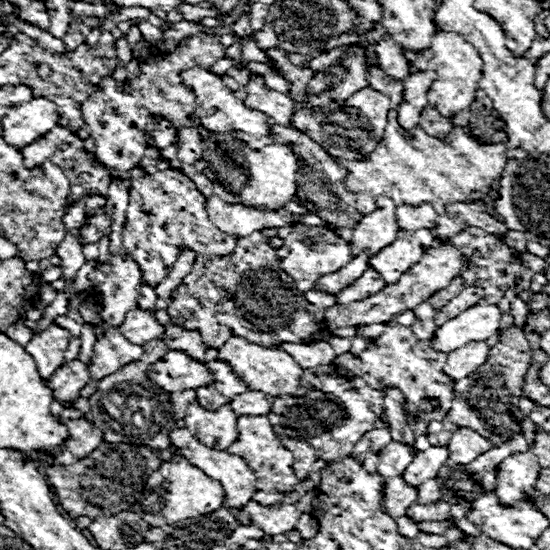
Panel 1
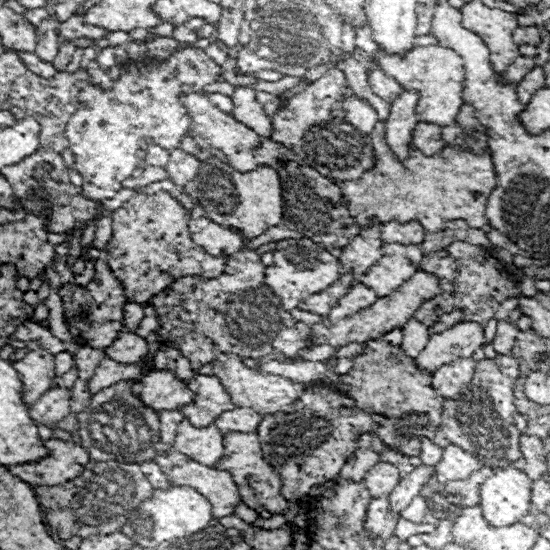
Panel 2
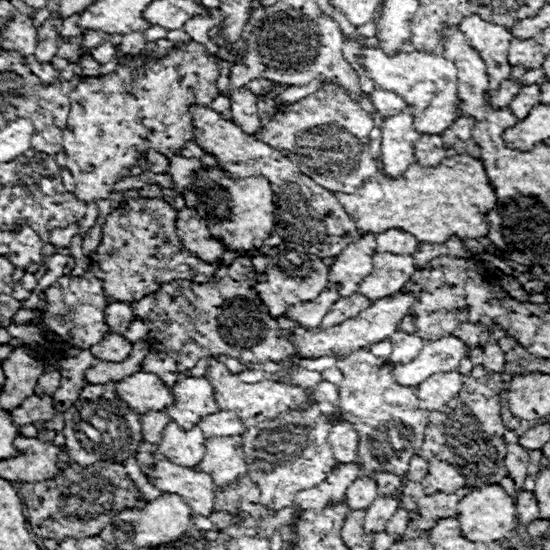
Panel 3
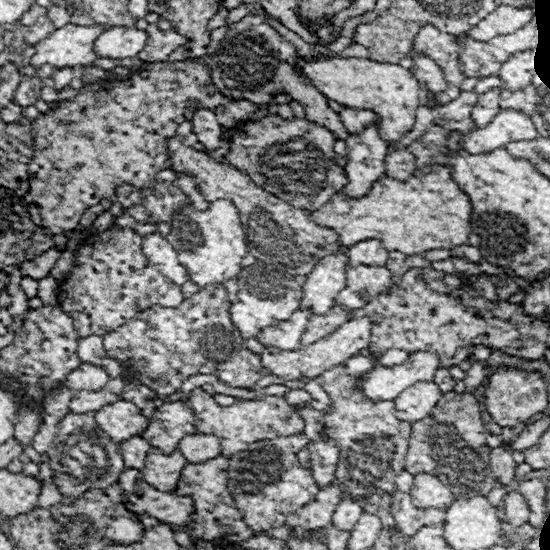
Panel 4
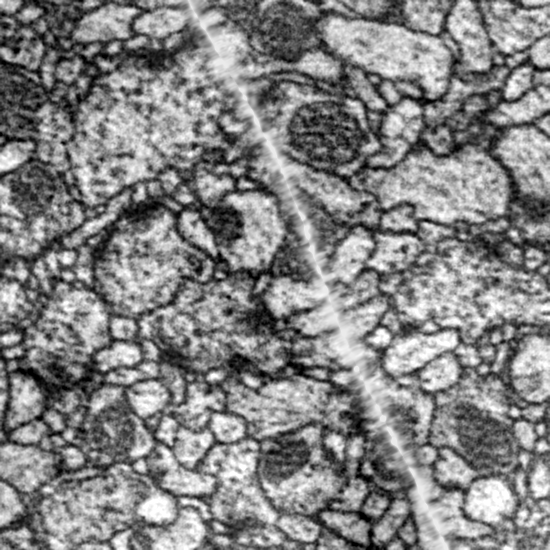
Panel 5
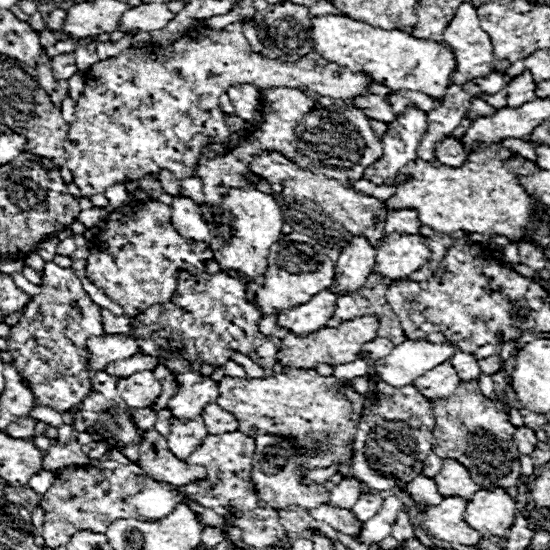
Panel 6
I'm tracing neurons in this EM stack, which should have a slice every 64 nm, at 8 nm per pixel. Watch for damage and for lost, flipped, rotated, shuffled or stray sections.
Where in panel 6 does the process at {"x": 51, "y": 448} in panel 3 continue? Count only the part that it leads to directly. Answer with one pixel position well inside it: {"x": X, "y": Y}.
{"x": 15, "y": 461}

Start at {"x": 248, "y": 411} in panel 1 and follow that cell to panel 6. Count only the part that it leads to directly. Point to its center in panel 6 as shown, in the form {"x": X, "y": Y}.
{"x": 219, "y": 422}

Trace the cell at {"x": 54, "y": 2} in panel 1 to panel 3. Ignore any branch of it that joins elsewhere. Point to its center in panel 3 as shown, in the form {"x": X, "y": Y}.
{"x": 49, "y": 41}

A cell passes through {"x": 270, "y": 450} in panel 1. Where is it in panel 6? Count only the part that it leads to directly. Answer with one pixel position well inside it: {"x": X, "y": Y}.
{"x": 229, "y": 457}

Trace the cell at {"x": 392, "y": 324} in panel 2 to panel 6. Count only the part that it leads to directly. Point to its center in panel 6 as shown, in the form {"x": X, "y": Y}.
{"x": 340, "y": 345}

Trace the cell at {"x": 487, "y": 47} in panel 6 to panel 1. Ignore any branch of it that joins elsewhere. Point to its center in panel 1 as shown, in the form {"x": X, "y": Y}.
{"x": 516, "y": 15}

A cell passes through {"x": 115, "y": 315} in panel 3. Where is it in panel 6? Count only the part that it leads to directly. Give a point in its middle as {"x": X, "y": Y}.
{"x": 113, "y": 325}

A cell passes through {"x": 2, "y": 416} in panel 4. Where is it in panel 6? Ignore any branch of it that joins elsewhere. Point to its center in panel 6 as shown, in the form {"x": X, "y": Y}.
{"x": 17, "y": 402}

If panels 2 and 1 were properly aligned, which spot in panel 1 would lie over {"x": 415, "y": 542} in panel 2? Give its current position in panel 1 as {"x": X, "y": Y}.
{"x": 423, "y": 527}

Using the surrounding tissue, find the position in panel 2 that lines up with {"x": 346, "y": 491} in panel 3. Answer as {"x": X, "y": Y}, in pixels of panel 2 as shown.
{"x": 361, "y": 483}

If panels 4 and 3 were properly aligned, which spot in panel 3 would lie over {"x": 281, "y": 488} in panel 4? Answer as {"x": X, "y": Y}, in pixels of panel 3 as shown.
{"x": 294, "y": 469}

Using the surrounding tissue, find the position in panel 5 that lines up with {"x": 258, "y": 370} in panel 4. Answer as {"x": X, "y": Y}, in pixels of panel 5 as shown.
{"x": 293, "y": 352}

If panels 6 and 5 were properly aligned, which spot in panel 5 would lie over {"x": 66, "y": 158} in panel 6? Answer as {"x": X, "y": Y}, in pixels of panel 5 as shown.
{"x": 70, "y": 166}

